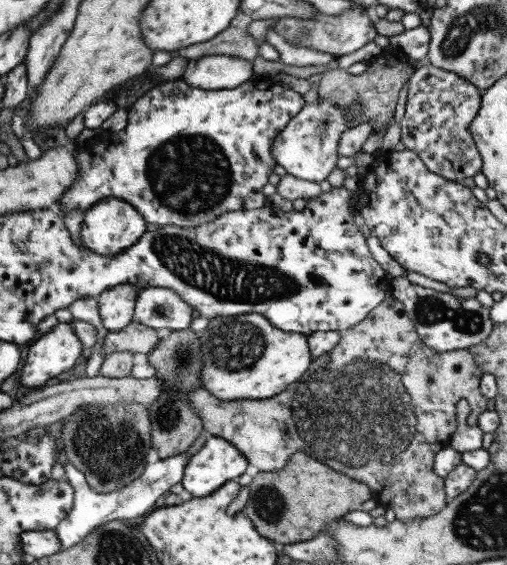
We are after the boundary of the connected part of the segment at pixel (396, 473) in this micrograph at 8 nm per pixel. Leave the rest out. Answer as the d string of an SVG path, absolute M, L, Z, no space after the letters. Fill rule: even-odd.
M386 297L376 308L369 312L369 316L362 322L352 326L348 330L341 331L338 344L328 354L324 354L312 361L308 370L301 376L300 380L289 384L284 392L276 396L262 400L220 400L206 389L194 389L187 396L189 407L202 421L203 428L208 430L213 437L225 438L237 450L242 452L249 464L255 466L261 472L270 470L281 470L290 460L290 456L298 450L310 454L312 458L318 458L318 462L324 462L330 469L342 472L349 478L362 482L370 487L371 498L376 500L384 509L392 509L396 513L398 521L410 521L418 517L434 517L442 508L447 506L448 498L444 490L444 479L434 472L433 463L436 453L443 448L450 447L450 439L456 430L456 404L460 400L467 400L471 411L467 417L468 426L476 426L480 413L487 410L487 399L480 388L482 369L477 365L473 354L468 349L451 350L450 352L438 352L423 343L423 339L414 328L413 322L407 317L403 304L397 298Z

